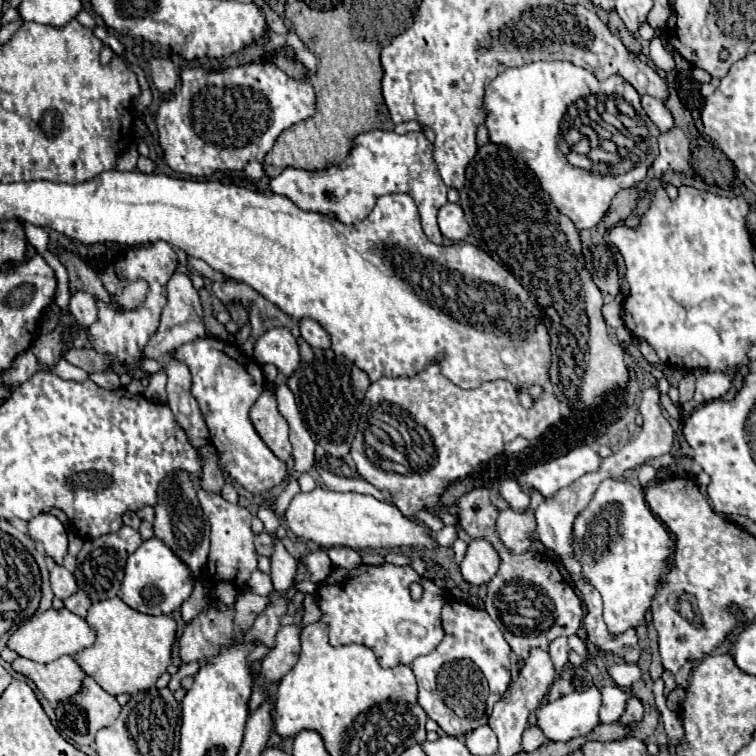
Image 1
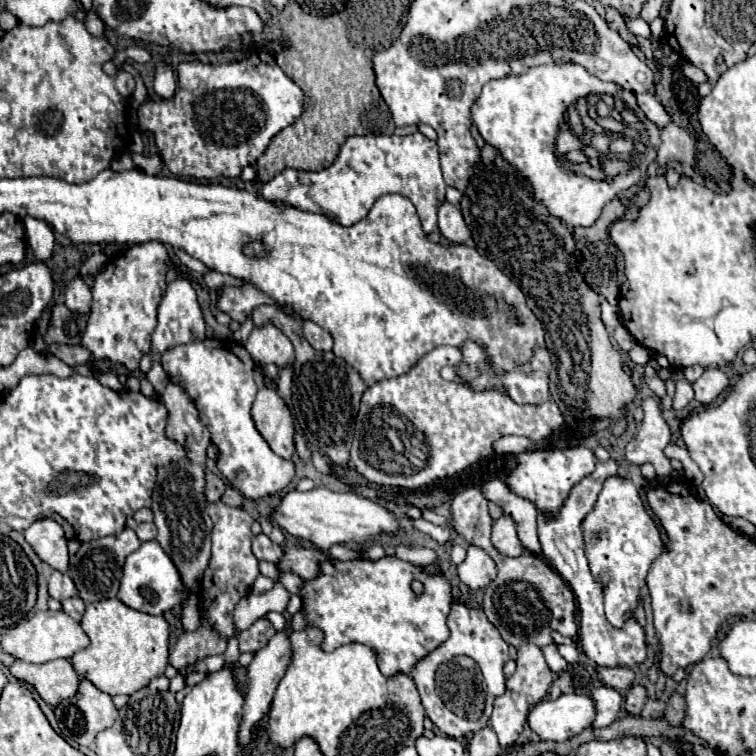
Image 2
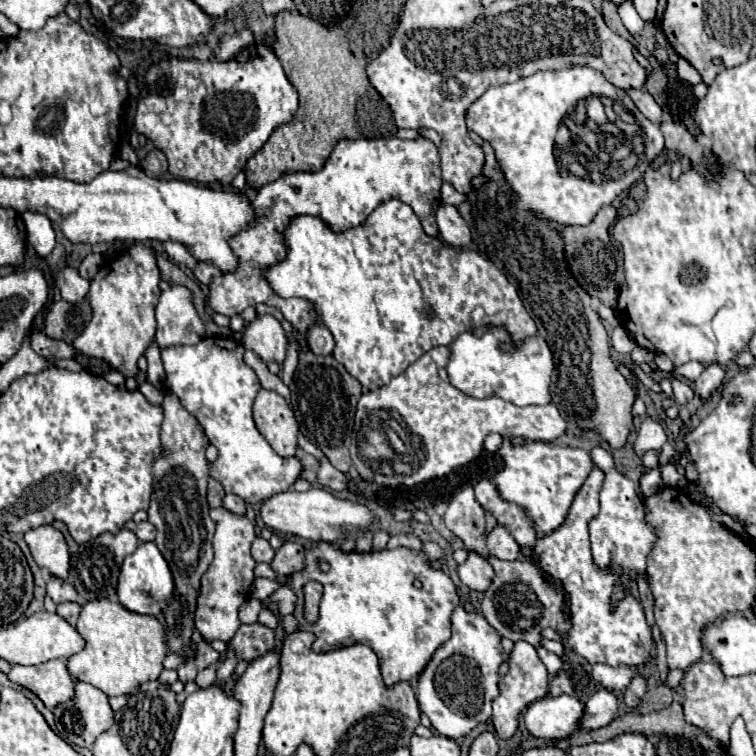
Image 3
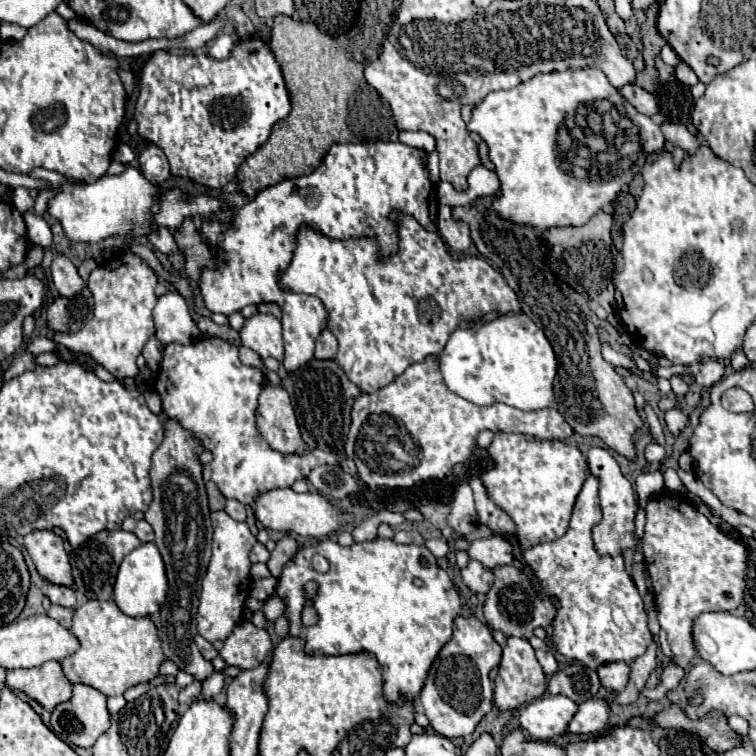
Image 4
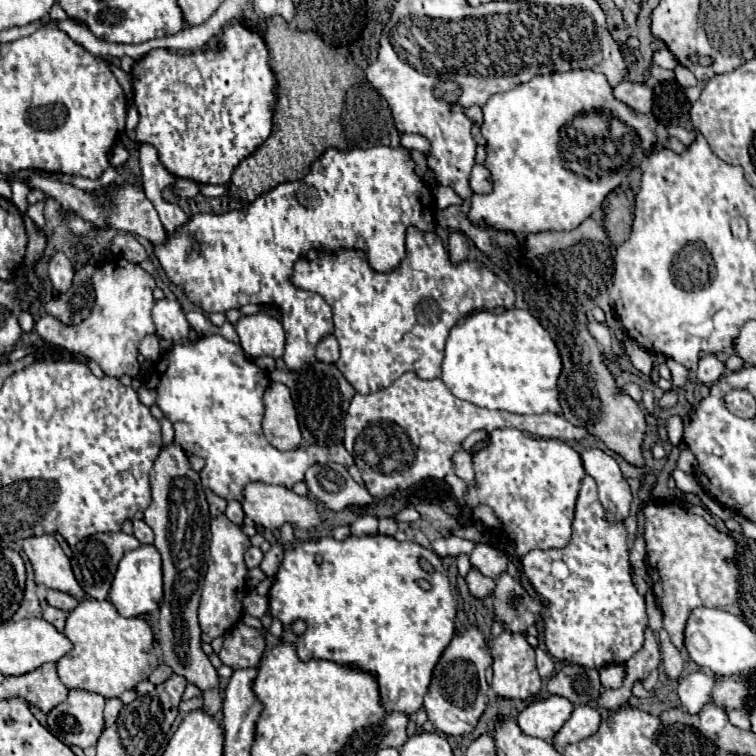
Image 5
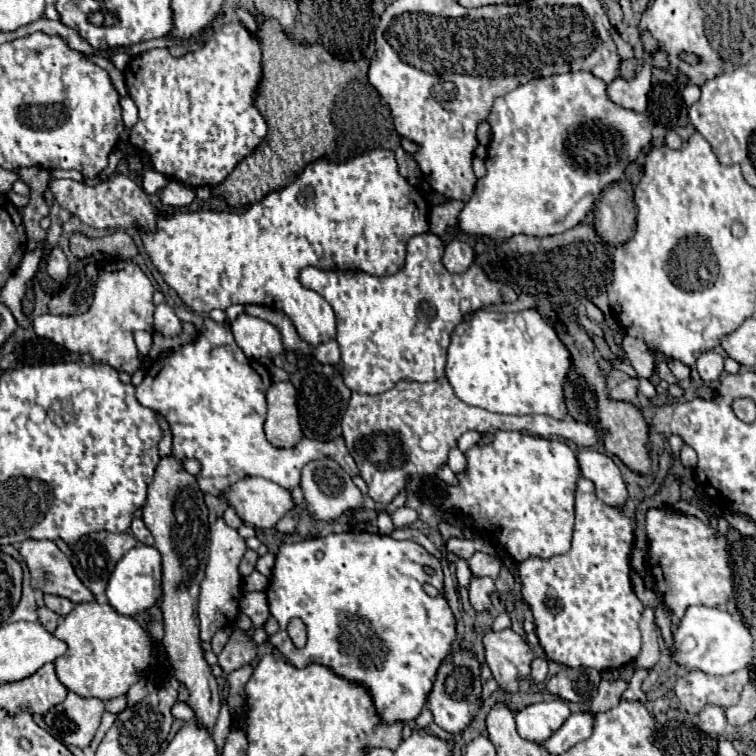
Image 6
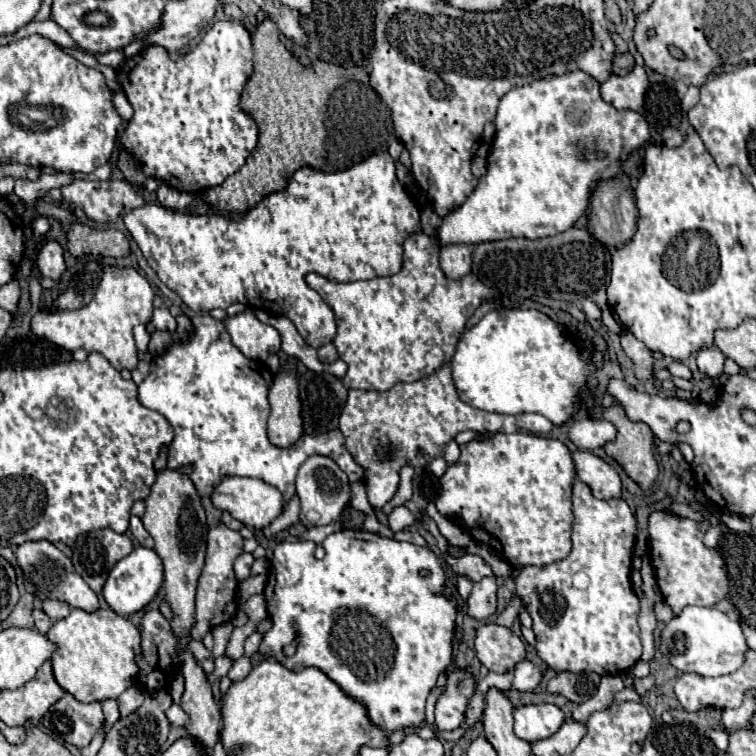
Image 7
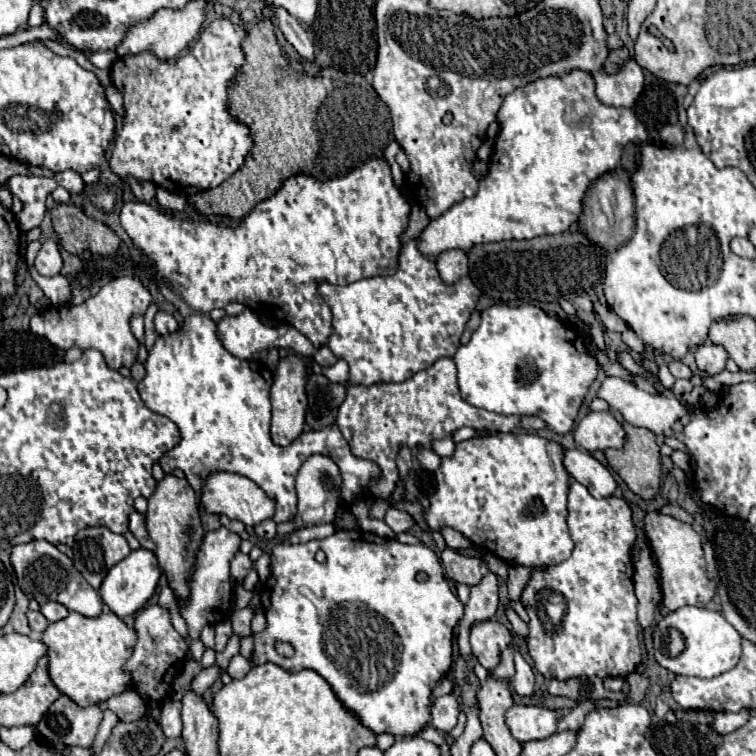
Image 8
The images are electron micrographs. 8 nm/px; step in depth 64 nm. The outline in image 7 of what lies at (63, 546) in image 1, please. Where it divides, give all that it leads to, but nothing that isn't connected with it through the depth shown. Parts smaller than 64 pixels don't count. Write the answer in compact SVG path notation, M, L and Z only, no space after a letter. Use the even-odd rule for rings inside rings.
M40 540L40 542L24 542L16 548L18 564L24 572L24 584L26 590L36 594L40 600L56 598L62 602L68 602L72 608L82 608L88 612L94 612L98 608L98 598L92 592L92 588L82 580L82 576L74 570L68 556L64 556L52 542Z

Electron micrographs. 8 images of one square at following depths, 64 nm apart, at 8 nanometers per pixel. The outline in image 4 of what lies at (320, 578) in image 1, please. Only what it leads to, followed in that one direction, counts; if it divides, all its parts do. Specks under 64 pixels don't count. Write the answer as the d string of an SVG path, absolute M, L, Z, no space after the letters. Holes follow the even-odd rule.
M285 535L282 540L278 540L278 544L276 544L276 548L268 560L268 570L272 572L274 578L278 578L282 574L282 568L296 556L298 550L300 548L298 548L296 540L290 535Z

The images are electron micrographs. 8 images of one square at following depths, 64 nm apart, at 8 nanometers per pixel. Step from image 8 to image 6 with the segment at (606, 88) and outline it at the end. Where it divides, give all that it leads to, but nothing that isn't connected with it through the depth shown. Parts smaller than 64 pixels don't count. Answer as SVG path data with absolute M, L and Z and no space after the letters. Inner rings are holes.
M657 52L653 56L646 56L646 62L642 65L642 72L634 80L616 78L612 84L608 84L608 96L614 104L622 108L630 108L636 112L646 112L648 108L648 92L651 90L651 70L654 67L667 67L667 55Z

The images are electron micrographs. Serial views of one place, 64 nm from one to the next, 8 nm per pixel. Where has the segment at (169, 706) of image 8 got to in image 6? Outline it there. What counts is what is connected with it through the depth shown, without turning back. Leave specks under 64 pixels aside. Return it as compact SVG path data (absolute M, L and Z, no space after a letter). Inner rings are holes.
M178 702L178 704L172 708L172 714L174 714L174 718L180 718L180 720L184 720L184 722L190 722L190 720L194 718L194 710L192 710L188 704L184 704L184 702Z

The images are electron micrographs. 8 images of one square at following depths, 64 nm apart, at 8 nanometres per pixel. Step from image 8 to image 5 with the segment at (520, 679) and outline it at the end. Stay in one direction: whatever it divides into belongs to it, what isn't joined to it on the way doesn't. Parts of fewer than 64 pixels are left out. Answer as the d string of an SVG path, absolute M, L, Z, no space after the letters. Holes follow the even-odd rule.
M536 648L536 666L538 666L540 676L548 678L554 672L554 658L548 652L544 652L542 648Z

